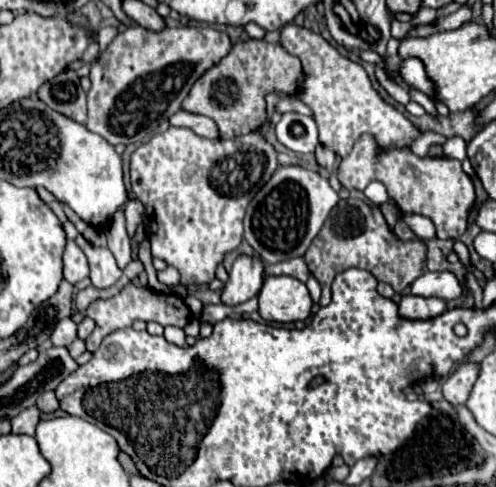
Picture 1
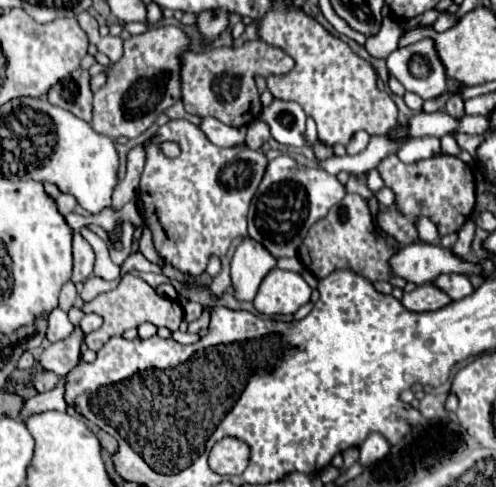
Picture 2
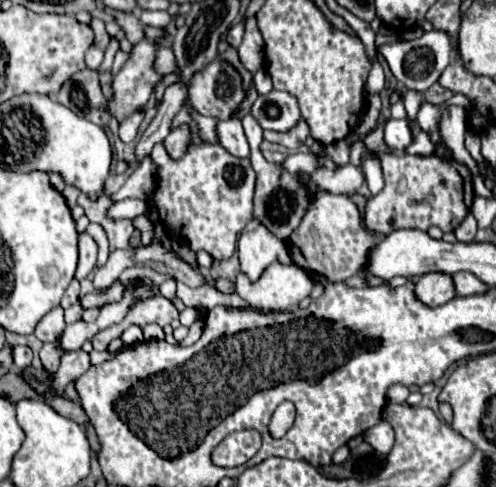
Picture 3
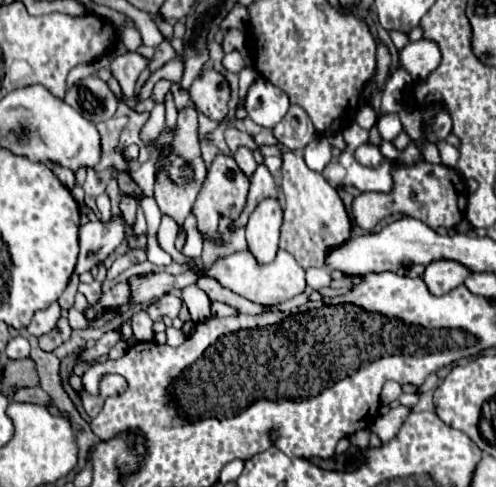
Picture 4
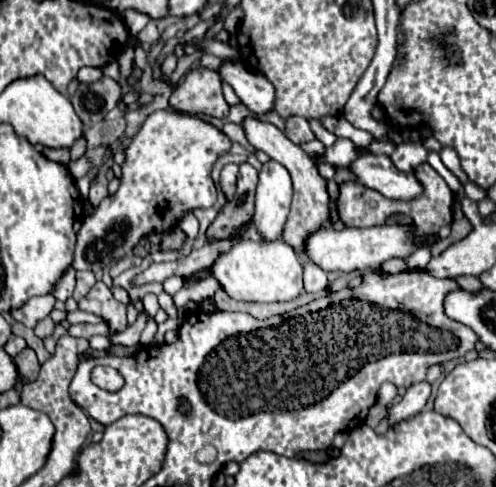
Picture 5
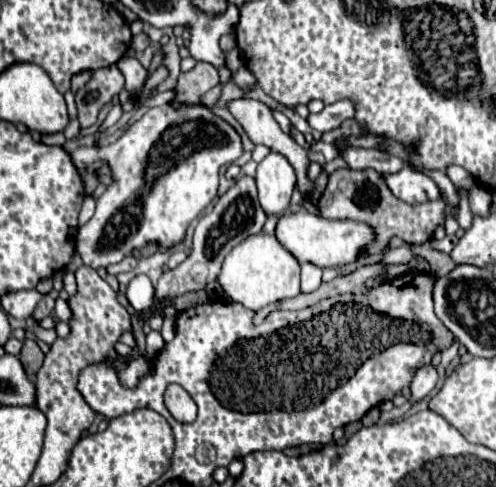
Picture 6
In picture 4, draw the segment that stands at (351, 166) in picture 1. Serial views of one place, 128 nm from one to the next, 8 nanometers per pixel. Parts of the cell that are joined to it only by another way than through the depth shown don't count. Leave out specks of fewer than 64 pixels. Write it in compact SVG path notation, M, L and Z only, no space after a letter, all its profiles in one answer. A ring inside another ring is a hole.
M418 162L414 166L400 166L400 164L394 166L392 176L394 176L394 190L390 194L366 192L362 196L356 196L356 202L352 202L352 218L366 232L374 230L374 226L390 214L408 214L410 218L422 220L430 228L444 226L448 230L454 228L464 218L468 190L464 178L456 170L438 164Z

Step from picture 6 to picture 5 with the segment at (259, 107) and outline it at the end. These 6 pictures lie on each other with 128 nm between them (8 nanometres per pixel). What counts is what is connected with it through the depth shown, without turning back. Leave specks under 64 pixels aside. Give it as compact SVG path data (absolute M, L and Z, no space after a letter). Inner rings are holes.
M248 116L248 118L242 120L242 128L244 128L244 134L246 134L248 142L256 150L266 152L272 160L280 162L290 172L290 176L292 176L294 198L292 198L292 208L290 208L290 216L288 216L288 222L284 226L282 238L298 254L304 254L304 240L308 238L308 234L312 234L320 226L328 226L328 192L326 192L326 180L318 174L318 168L312 162L312 158L298 144L290 142L286 138L286 134L282 130L278 130L274 124L262 122L262 120L254 118L254 116Z

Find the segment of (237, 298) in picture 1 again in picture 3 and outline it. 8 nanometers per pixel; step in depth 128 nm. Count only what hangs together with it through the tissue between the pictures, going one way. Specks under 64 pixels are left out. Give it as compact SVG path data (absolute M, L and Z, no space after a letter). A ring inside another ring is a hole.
M250 220L238 240L238 254L240 254L240 270L250 276L250 280L258 280L264 268L272 262L290 264L288 246L278 240L262 222Z

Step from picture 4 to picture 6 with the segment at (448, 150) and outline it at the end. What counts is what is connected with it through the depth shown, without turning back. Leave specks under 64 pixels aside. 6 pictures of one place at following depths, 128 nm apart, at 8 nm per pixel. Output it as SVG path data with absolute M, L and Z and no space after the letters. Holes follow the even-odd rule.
M452 166L452 168L448 168L446 174L448 174L448 178L454 182L454 186L458 186L460 190L470 190L472 184L474 184L472 176L470 176L464 168L460 168L460 166Z

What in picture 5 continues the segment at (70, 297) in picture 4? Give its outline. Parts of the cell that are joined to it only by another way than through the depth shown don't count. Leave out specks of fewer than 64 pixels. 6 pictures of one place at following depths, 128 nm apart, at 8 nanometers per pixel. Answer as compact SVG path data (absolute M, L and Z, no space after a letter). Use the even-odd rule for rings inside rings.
M72 266L62 274L62 278L58 280L58 284L56 284L54 290L52 290L52 296L54 296L56 300L66 302L66 298L72 296L72 292L74 292L74 284L76 284L74 274L76 274L76 270L74 270Z

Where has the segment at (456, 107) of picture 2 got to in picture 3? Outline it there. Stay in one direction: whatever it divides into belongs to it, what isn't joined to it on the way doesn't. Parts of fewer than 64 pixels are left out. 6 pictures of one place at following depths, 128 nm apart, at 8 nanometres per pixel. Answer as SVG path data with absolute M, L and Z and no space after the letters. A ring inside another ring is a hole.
M448 106L440 122L440 134L444 136L446 146L452 150L452 158L468 166L468 170L476 174L478 162L464 148L464 132L466 132L466 112L458 112L456 106Z

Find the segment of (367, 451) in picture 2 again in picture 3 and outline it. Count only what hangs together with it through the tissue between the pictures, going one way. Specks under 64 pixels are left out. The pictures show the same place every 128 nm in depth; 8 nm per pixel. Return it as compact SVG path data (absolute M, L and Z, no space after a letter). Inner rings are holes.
M382 420L378 422L376 426L372 426L368 432L364 432L364 440L368 444L372 444L372 448L380 454L388 454L392 450L392 444L394 444L394 432L392 432L392 426Z

